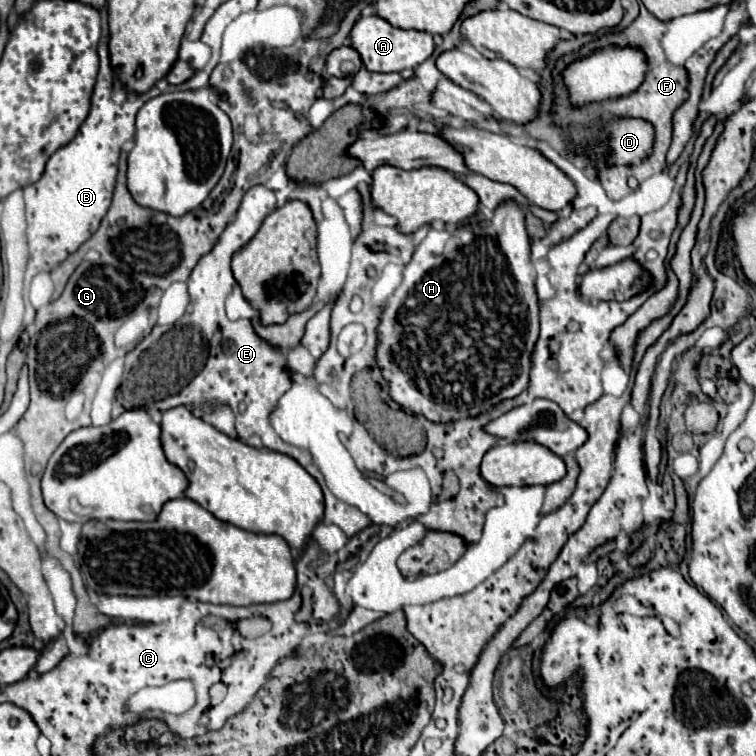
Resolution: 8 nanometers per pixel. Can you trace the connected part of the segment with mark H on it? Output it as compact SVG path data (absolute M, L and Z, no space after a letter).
M504 202L496 208L494 218L480 222L480 224L464 224L458 226L454 232L446 230L432 230L432 238L424 238L412 254L412 260L404 266L404 278L398 290L382 304L378 332L378 346L376 346L376 362L380 366L382 378L388 382L388 396L406 412L414 416L424 416L430 422L454 422L462 418L480 416L504 400L516 398L522 394L530 384L530 368L532 368L532 352L538 342L538 294L536 294L536 272L530 262L530 238L524 226L524 210L514 202Z

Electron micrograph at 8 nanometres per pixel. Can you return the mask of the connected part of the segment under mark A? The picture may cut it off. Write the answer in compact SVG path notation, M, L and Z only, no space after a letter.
M368 16L360 18L352 32L352 48L356 48L362 56L362 62L368 70L372 72L402 72L402 70L414 70L420 66L426 58L432 56L434 52L434 38L428 32L418 32L418 30L402 30L392 26L380 16Z

